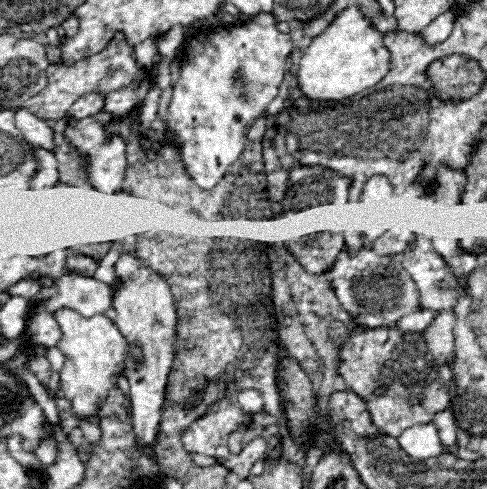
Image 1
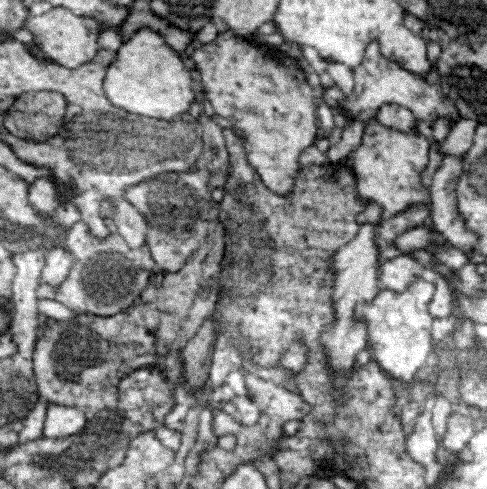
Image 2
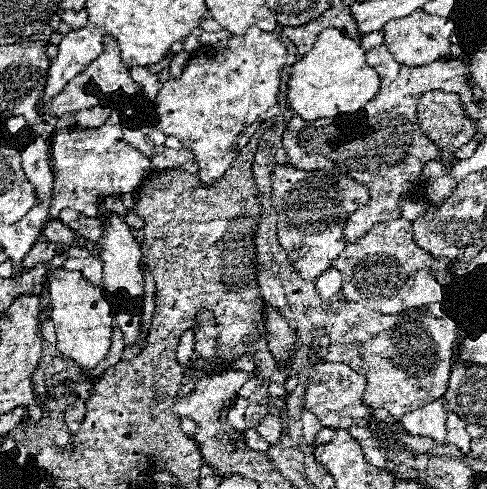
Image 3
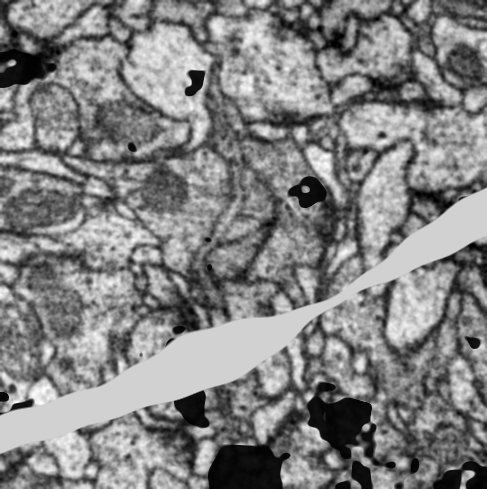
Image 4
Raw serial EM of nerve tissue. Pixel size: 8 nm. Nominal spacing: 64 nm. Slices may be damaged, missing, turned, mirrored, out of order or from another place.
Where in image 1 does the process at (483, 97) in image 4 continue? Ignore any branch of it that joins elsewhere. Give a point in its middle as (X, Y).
(39, 135)

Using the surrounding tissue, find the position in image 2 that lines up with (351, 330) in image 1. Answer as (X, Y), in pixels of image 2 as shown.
(134, 316)

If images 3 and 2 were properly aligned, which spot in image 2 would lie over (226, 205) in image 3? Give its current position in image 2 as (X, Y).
(260, 205)

